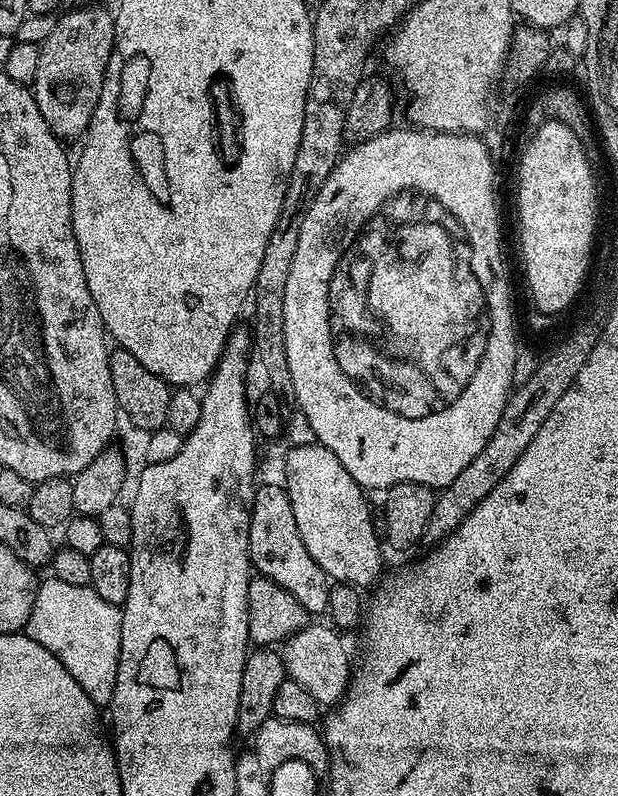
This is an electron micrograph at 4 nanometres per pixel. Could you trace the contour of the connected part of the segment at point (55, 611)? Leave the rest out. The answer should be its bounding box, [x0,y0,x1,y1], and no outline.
[26,579,122,705]

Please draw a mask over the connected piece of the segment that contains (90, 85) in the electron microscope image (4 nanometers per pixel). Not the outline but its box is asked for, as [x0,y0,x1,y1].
[34,8,116,142]

